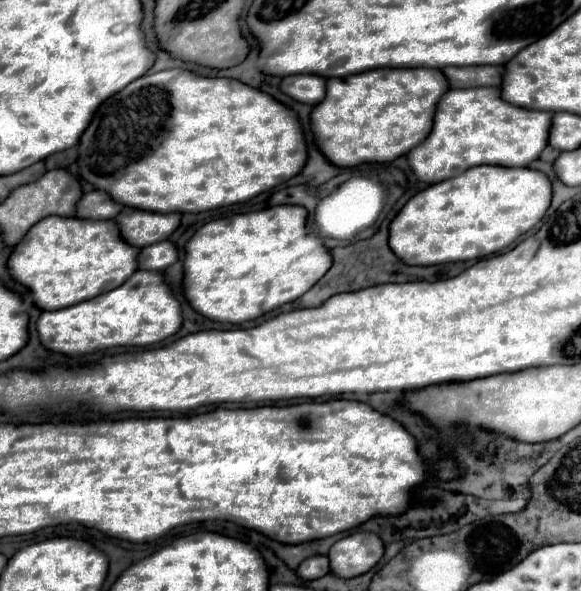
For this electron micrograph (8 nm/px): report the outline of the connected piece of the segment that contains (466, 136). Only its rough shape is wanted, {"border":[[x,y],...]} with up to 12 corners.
{"border":[[451,89],[407,153],[423,183],[525,167],[551,115]]}

